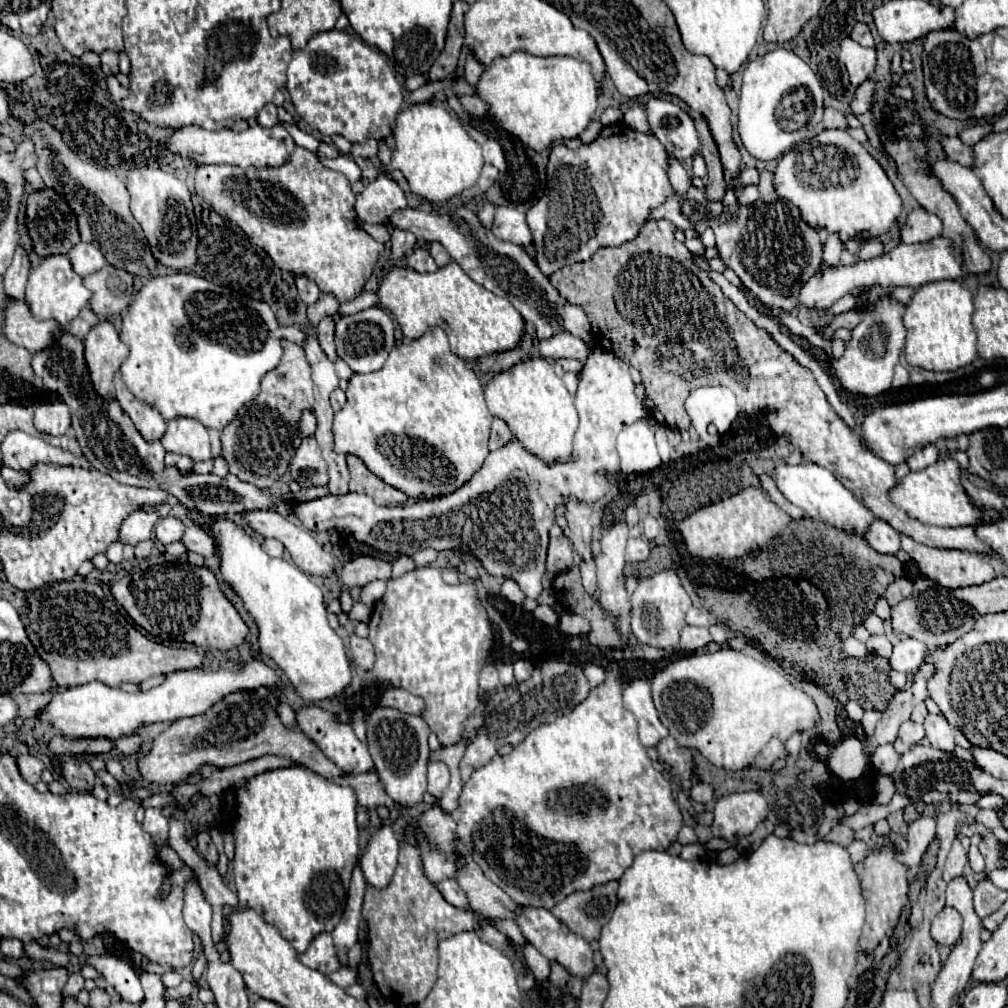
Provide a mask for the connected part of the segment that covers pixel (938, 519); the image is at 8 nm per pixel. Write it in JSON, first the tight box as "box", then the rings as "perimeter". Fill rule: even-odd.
{"box":[889,459,995,527],"perimeter":[[[939,459],[935,465],[917,471],[907,473],[899,483],[889,491],[889,499],[903,509],[909,517],[925,523],[925,525],[941,525],[941,527],[963,527],[963,525],[975,525],[981,519],[995,517],[995,511],[979,511],[975,505],[971,505],[971,499],[967,497],[965,489],[959,481],[959,465],[953,459]]]}

